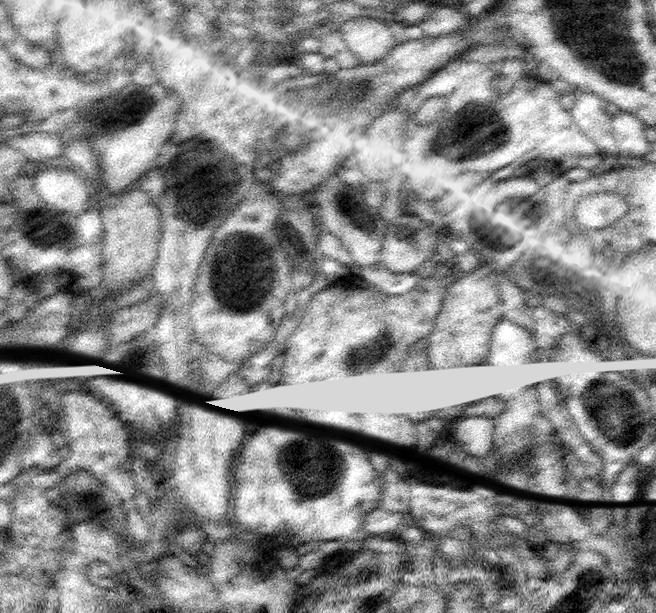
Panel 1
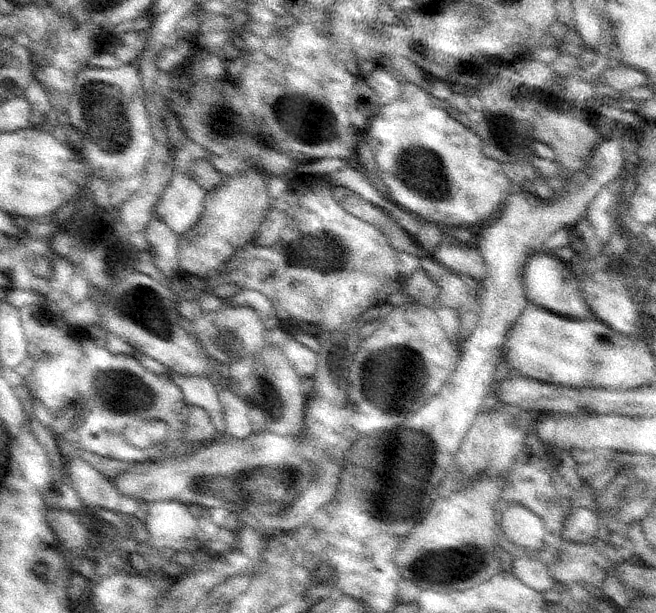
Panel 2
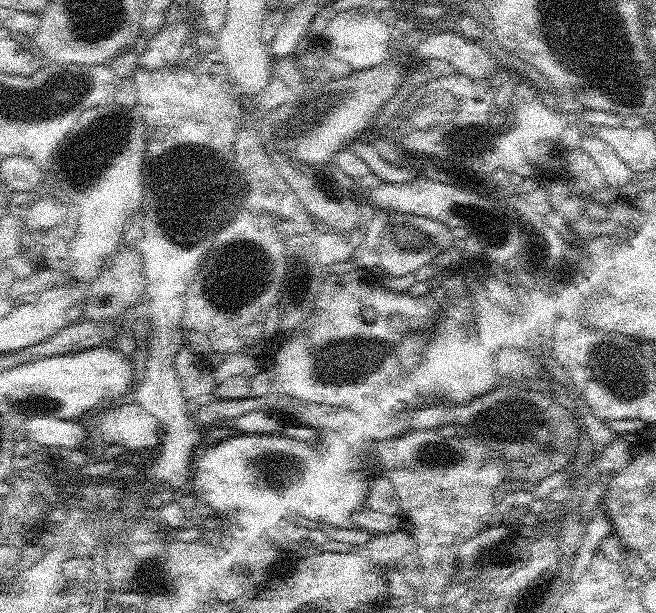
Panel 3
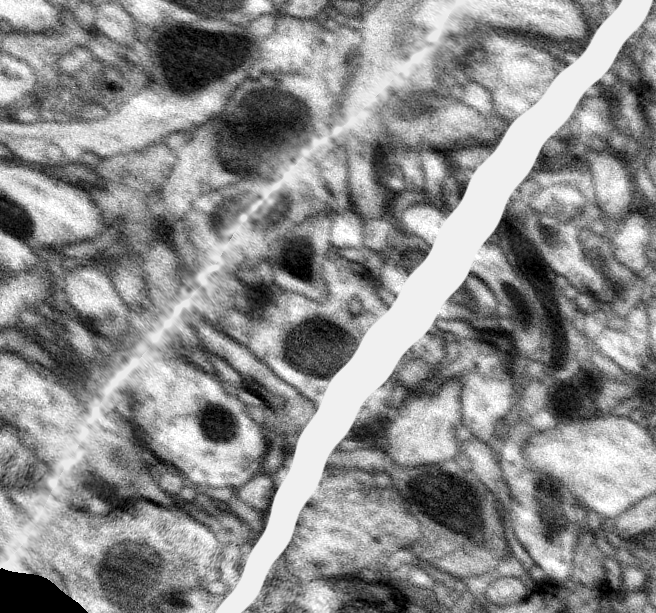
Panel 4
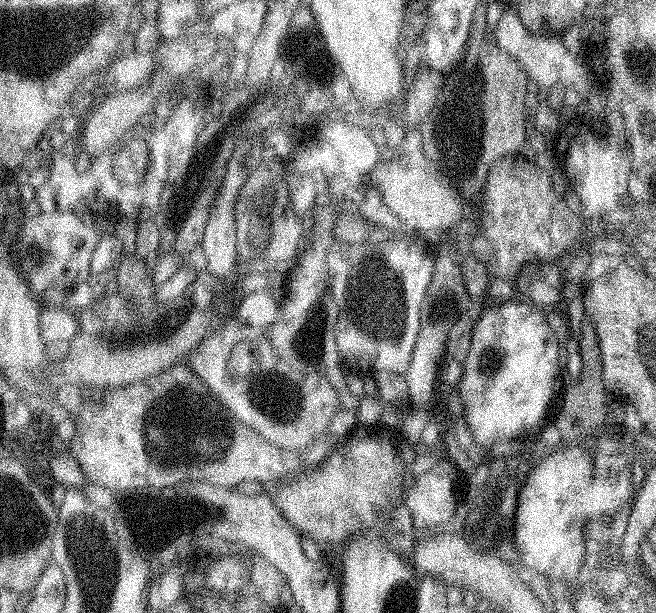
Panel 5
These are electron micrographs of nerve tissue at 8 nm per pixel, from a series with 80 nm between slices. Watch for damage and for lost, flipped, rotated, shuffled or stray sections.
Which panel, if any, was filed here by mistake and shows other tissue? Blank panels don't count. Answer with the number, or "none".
none

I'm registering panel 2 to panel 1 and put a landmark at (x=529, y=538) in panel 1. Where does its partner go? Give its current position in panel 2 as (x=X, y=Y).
(x=250, y=21)

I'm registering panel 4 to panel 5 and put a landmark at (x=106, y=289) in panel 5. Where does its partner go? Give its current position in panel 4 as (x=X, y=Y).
(x=445, y=90)

